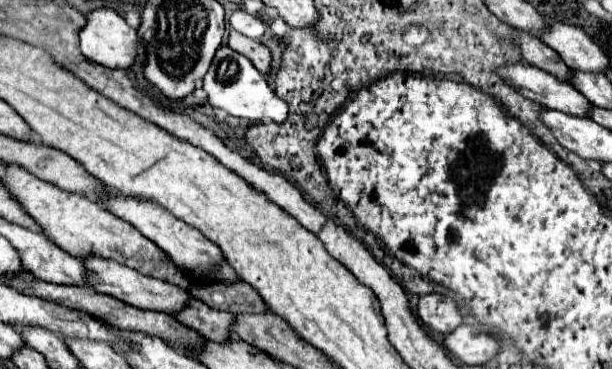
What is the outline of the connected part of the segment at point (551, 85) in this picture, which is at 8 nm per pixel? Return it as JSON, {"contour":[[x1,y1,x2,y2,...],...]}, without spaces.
{"contour":[[517,63,517,65,501,67,499,73,521,95,525,95,527,99,547,109,561,111,561,113,575,115,575,117,589,117,591,113,593,105,591,101,587,101,587,97,575,91,573,85,563,83,557,77,551,77,539,67]]}

